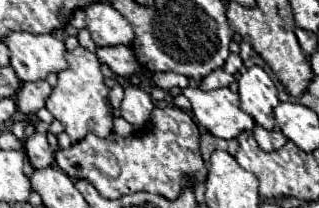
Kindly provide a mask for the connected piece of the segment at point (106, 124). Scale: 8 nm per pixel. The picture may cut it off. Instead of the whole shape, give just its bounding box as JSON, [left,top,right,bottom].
[47,46,113,142]

